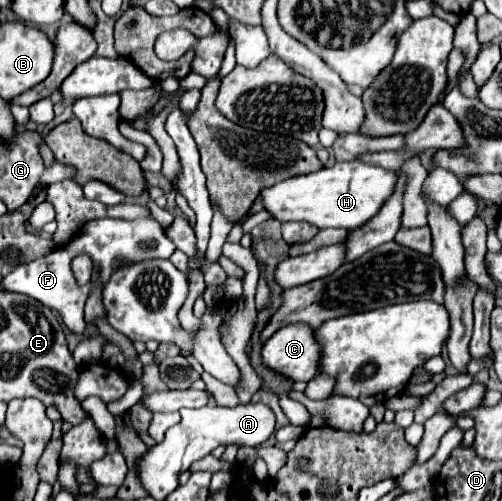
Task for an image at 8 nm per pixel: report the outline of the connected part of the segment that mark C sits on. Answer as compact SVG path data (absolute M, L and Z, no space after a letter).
M289 324L277 330L263 346L263 362L293 382L309 382L317 376L319 354L321 346L313 338L313 328L305 324Z

